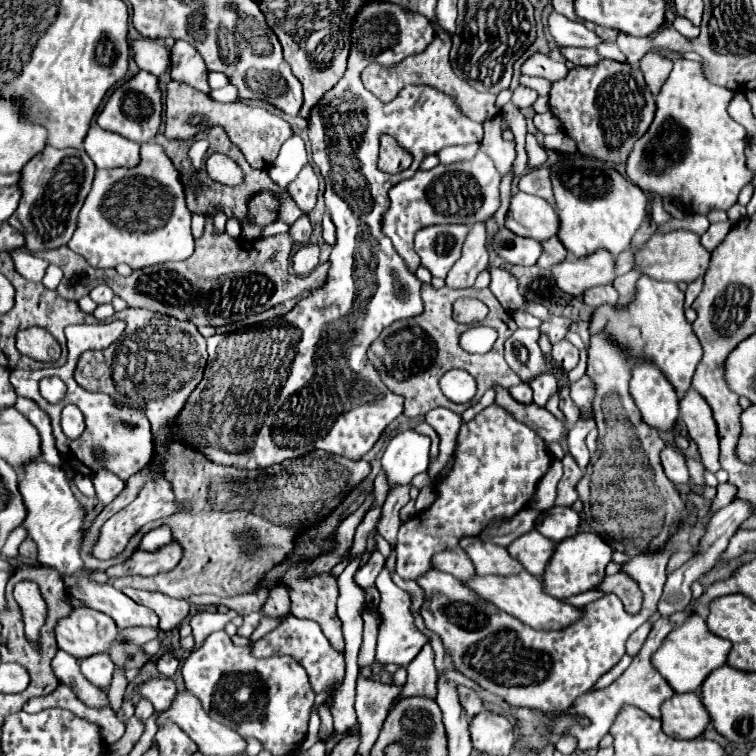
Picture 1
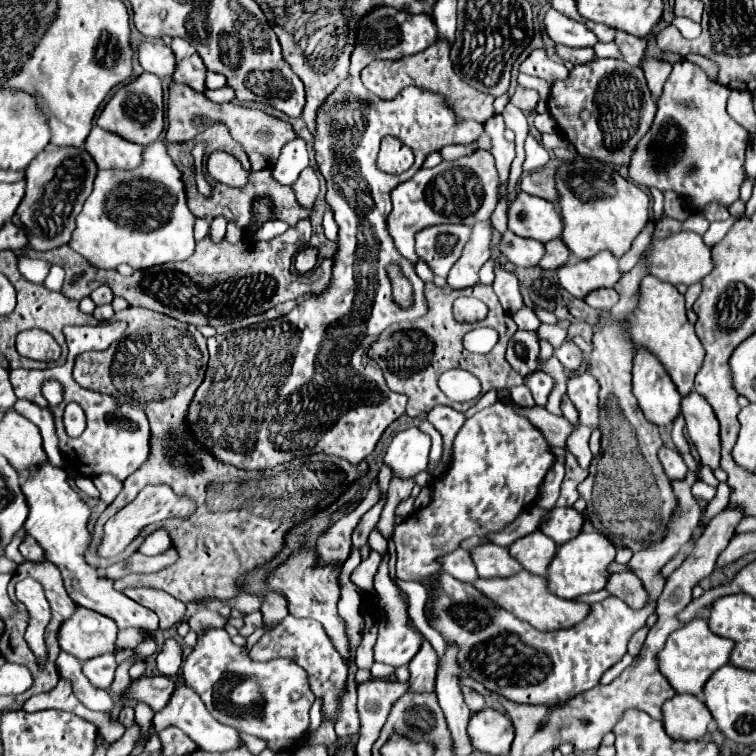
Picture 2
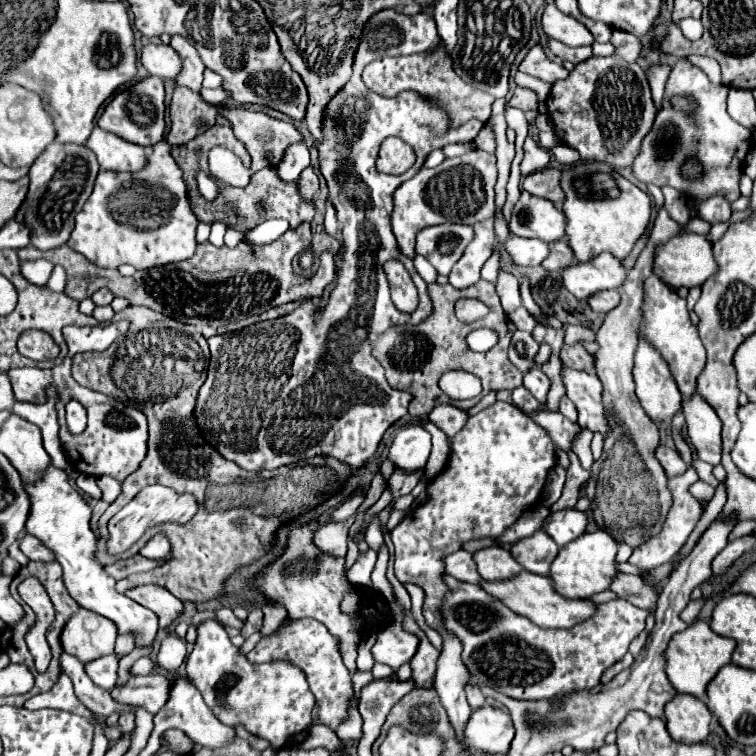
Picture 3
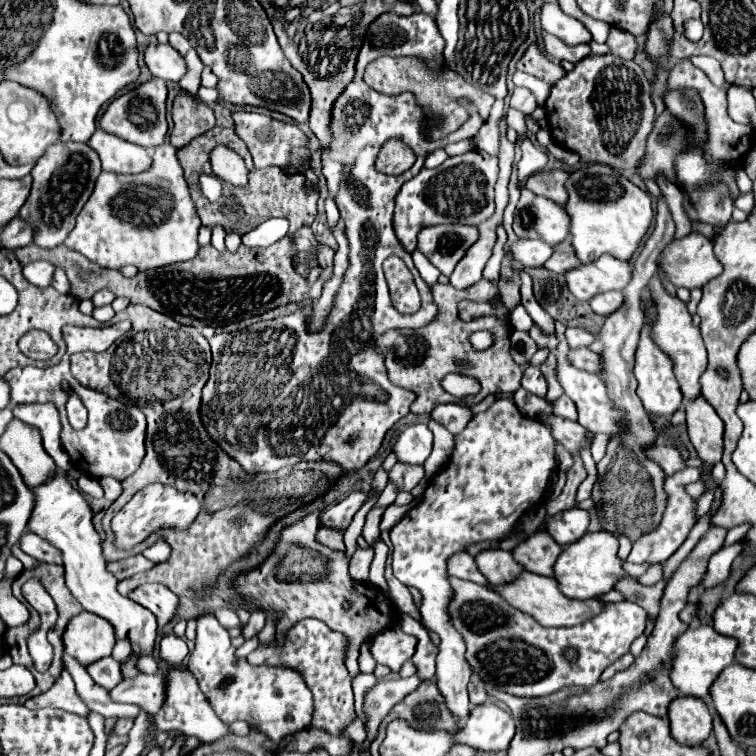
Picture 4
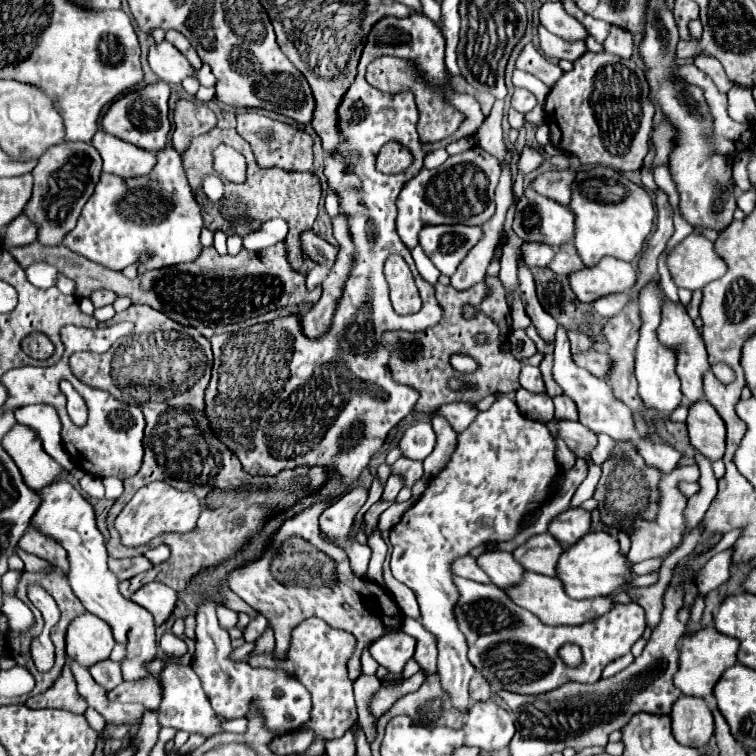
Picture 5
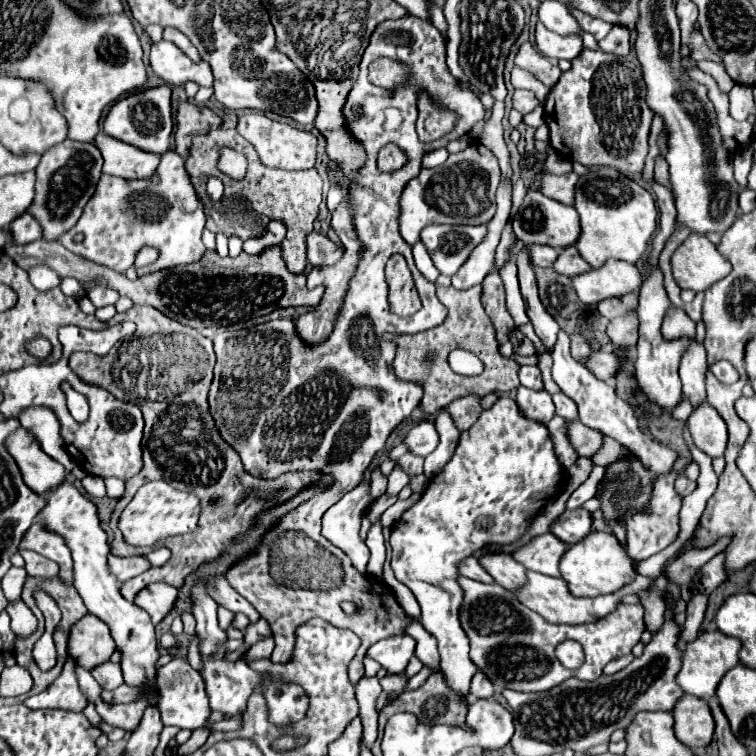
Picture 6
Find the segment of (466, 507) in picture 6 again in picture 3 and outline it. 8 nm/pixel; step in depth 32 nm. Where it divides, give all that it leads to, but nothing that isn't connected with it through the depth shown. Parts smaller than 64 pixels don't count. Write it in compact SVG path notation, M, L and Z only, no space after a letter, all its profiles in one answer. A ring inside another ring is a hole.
M496 400L490 408L468 418L468 424L452 440L448 466L430 480L426 488L426 502L412 508L390 532L396 548L394 574L402 584L416 584L424 590L424 620L444 640L438 656L434 688L440 692L440 700L458 738L472 714L464 692L470 672L460 656L462 642L456 634L444 628L442 604L448 594L448 586L444 582L444 558L460 550L468 540L498 538L522 516L524 510L536 506L542 498L548 472L556 466L554 452L556 446L542 426L538 426L512 402Z

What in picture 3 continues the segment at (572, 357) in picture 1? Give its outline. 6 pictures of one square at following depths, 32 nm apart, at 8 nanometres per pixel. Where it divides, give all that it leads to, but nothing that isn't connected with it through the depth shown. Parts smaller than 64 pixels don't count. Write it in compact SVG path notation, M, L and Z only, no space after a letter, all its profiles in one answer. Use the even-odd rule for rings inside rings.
M564 346L564 352L560 352L560 358L578 370L586 370L586 372L594 372L594 354L586 352L582 346Z

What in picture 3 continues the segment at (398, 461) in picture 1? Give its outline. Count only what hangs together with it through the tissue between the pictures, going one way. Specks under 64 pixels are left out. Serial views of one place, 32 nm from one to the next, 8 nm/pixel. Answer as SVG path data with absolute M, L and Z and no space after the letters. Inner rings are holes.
M412 424L398 432L388 458L394 460L394 466L404 470L418 470L426 466L430 456L430 432L422 424Z

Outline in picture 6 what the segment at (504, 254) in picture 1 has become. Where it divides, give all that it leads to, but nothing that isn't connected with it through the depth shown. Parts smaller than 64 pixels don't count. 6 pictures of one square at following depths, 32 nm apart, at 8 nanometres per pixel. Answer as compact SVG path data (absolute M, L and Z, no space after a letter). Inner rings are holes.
M530 246L530 252L532 252L532 264L534 266L544 266L544 268L550 268L560 254L552 246Z

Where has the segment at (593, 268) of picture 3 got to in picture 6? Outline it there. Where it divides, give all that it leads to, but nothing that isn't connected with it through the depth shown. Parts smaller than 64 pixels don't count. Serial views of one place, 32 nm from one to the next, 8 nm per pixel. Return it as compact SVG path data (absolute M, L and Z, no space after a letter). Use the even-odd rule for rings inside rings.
M608 260L604 268L584 272L572 278L572 284L580 300L594 306L608 298L618 298L630 292L638 292L642 284L642 274L636 264Z

